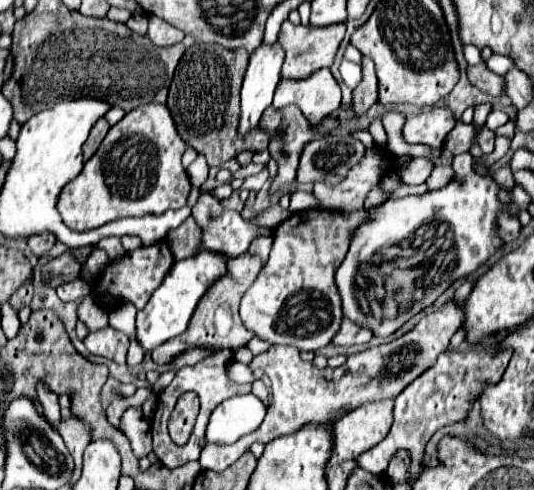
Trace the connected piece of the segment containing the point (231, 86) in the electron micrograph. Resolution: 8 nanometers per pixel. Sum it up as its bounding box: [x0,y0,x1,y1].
[167,43,267,167]

